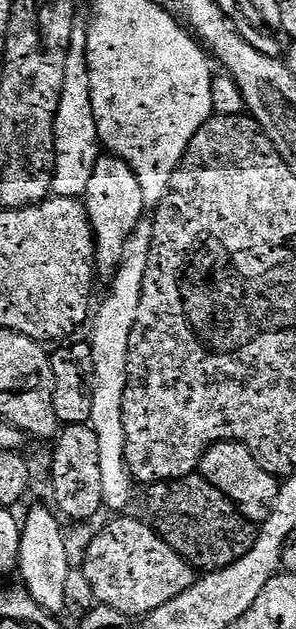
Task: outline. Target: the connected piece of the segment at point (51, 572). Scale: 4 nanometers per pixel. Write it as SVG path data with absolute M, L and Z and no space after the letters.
M35 507L28 513L27 520L22 520L17 571L18 574L23 574L22 586L33 593L33 601L37 601L37 605L49 612L59 613L64 610L65 577L69 577L73 563L67 560L67 543L63 540L62 529L59 528L60 520L56 512L48 507Z

